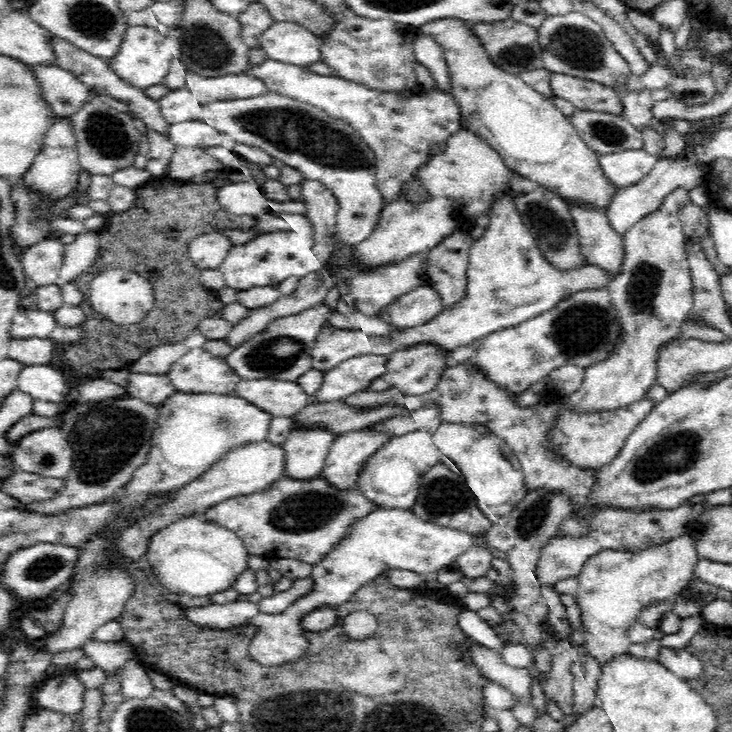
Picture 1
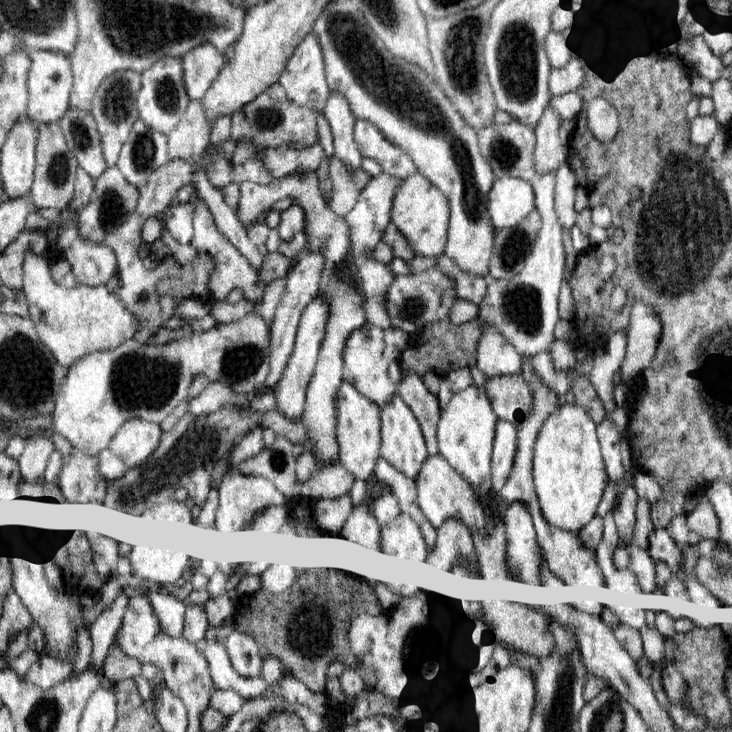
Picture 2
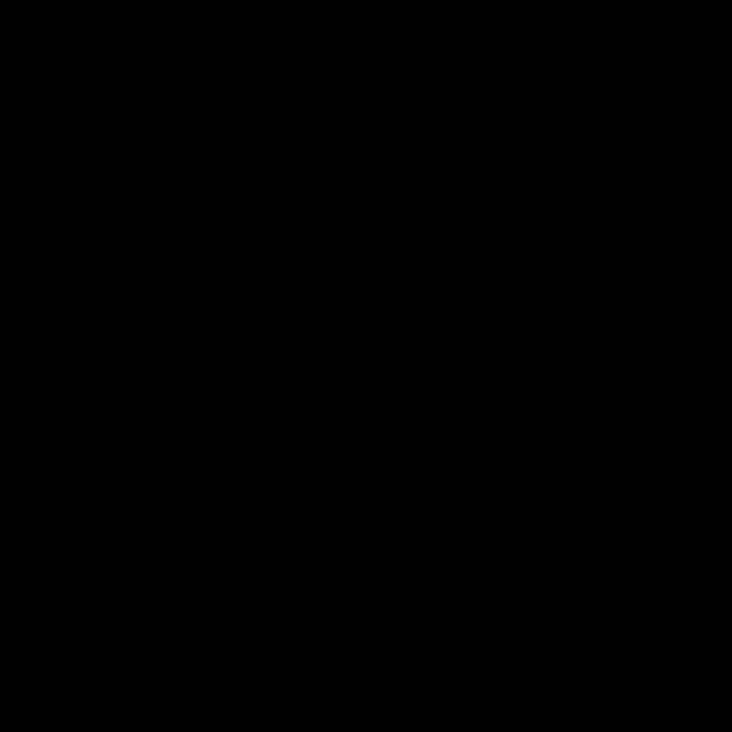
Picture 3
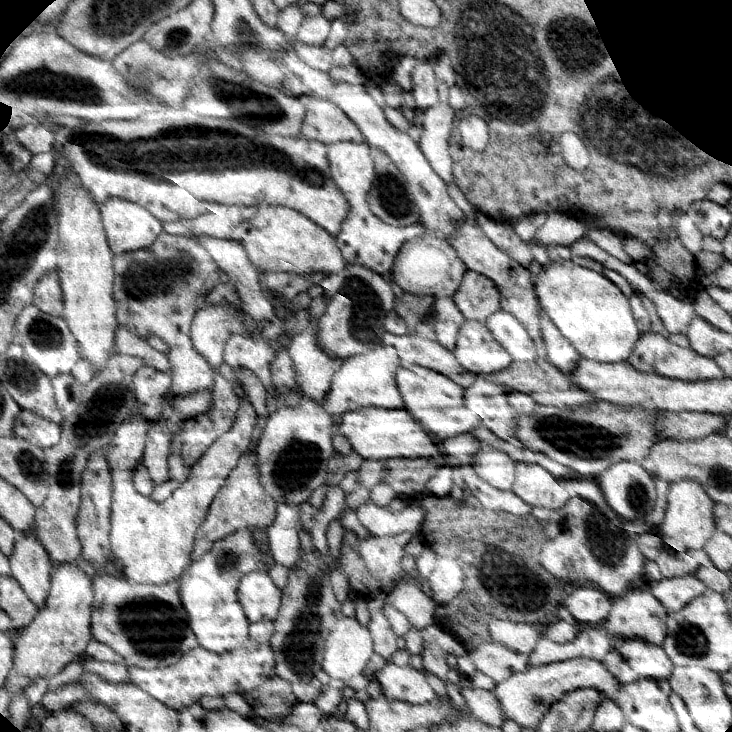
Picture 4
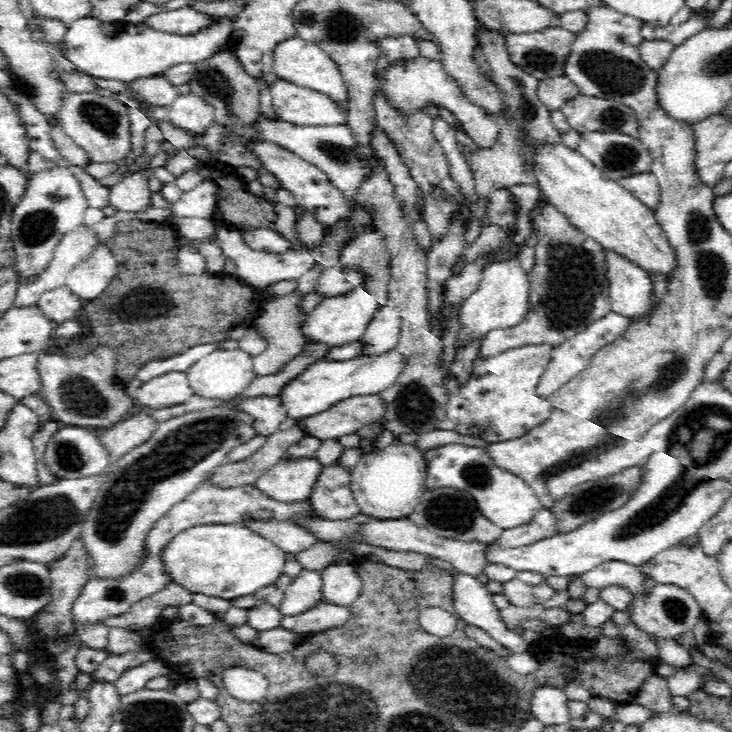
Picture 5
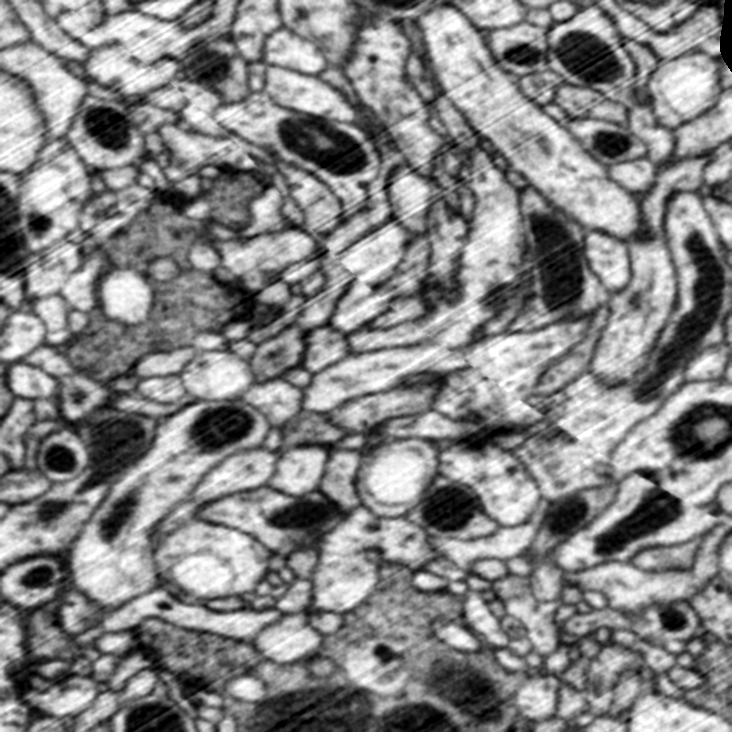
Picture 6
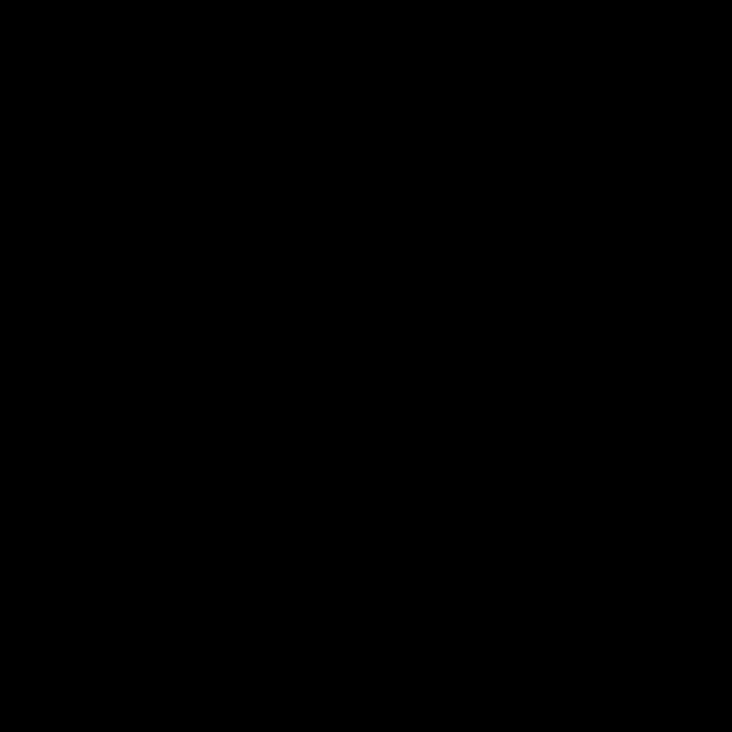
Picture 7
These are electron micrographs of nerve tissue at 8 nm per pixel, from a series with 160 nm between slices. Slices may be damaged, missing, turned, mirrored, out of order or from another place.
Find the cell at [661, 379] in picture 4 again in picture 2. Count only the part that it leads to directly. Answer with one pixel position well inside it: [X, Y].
[601, 649]

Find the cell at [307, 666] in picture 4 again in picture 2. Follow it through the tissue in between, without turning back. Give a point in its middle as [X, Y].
[186, 457]

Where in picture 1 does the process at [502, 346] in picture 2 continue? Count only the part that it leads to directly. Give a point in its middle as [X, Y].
[391, 479]

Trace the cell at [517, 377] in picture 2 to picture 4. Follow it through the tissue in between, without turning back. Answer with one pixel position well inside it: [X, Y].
[477, 297]

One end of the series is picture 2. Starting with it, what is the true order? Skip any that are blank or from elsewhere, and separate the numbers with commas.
2, 4, 5, 6, 1

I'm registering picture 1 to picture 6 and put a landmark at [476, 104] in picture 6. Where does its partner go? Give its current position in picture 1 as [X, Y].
[480, 103]

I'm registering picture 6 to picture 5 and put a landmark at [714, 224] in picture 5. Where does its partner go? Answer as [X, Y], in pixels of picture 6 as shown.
[712, 221]

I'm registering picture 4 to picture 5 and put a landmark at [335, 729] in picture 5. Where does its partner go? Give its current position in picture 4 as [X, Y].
[627, 121]

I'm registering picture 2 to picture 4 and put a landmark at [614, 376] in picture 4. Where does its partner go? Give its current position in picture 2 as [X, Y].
[538, 550]

